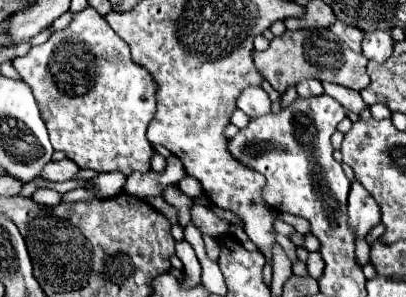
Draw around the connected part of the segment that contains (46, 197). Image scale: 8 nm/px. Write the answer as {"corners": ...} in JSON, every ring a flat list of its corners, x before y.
{"corners":[[37,189,31,199,35,199,41,205,57,205,63,199,63,195,57,191,51,191,51,189]]}

